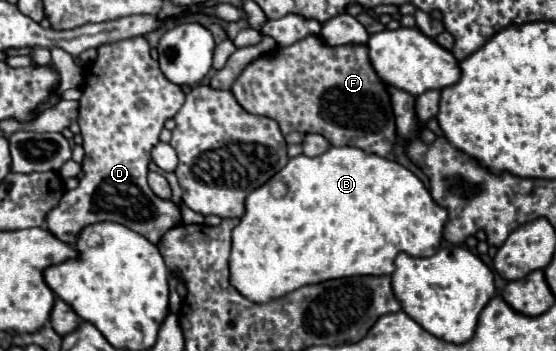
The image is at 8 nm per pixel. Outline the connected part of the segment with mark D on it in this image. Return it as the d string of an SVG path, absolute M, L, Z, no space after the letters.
M142 36L102 44L98 48L96 62L86 72L86 82L82 86L82 98L80 98L80 130L84 138L84 162L82 170L84 176L80 184L74 190L68 190L60 204L48 212L46 228L60 238L62 242L74 246L78 234L96 222L116 222L124 224L130 230L138 232L140 236L148 238L152 244L164 236L170 228L182 222L180 208L172 200L160 200L148 186L146 174L150 164L150 150L160 142L160 130L164 128L164 122L172 118L180 106L184 104L184 92L180 86L172 84L162 72L158 62L150 58L150 46Z

